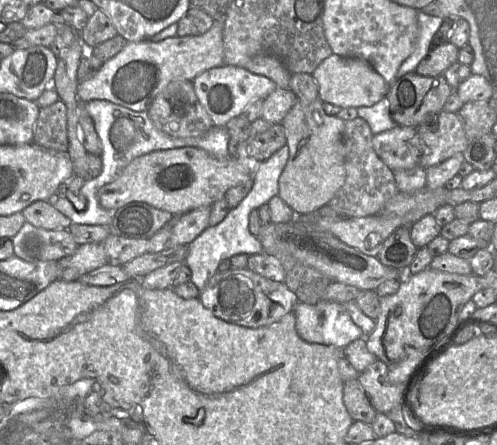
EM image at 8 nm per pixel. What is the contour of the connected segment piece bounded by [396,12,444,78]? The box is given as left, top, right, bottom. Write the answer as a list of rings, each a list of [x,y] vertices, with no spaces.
[[[423,12],[418,13],[419,33],[413,53],[401,64],[397,71],[397,78],[414,73],[418,64],[434,47],[433,38],[443,23],[444,18],[431,16]]]

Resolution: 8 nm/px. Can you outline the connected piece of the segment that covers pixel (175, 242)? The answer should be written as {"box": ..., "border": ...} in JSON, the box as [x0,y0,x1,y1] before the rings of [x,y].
{"box":[171,206,211,246],"border":[[[211,206],[197,208],[191,212],[175,218],[171,229],[171,246],[189,245],[207,227]]]}

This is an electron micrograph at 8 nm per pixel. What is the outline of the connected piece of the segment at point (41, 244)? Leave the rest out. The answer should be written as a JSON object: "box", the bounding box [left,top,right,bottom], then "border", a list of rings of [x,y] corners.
{"box":[11,222,79,262],"border":[[[27,222],[11,241],[14,255],[27,262],[58,261],[79,246],[68,230],[46,230]]]}

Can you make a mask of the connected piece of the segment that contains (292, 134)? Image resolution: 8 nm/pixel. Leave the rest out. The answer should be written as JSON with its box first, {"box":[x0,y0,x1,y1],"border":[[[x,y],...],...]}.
{"box":[278,98,345,215],"border":[[[318,98],[304,105],[297,101],[281,122],[289,148],[289,158],[279,177],[278,196],[296,215],[310,214],[327,205],[344,185],[343,133],[345,121],[327,115]]]}

